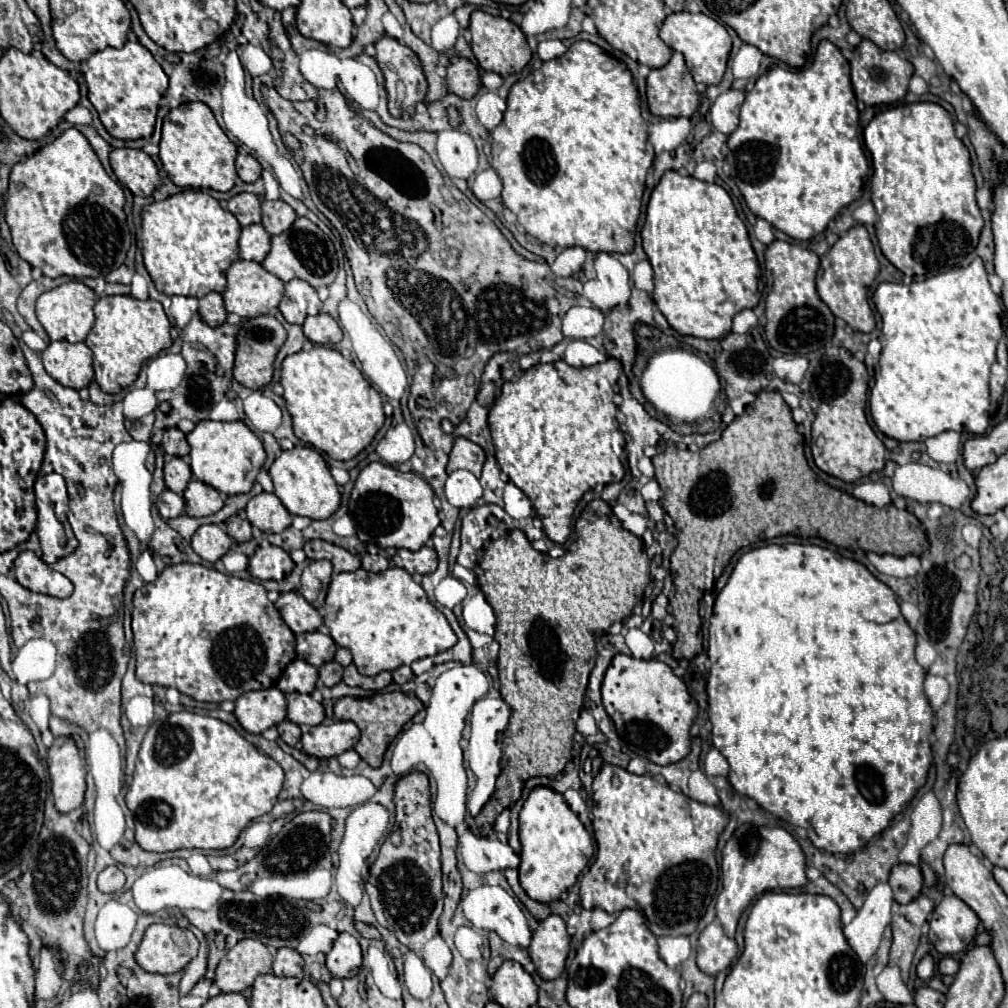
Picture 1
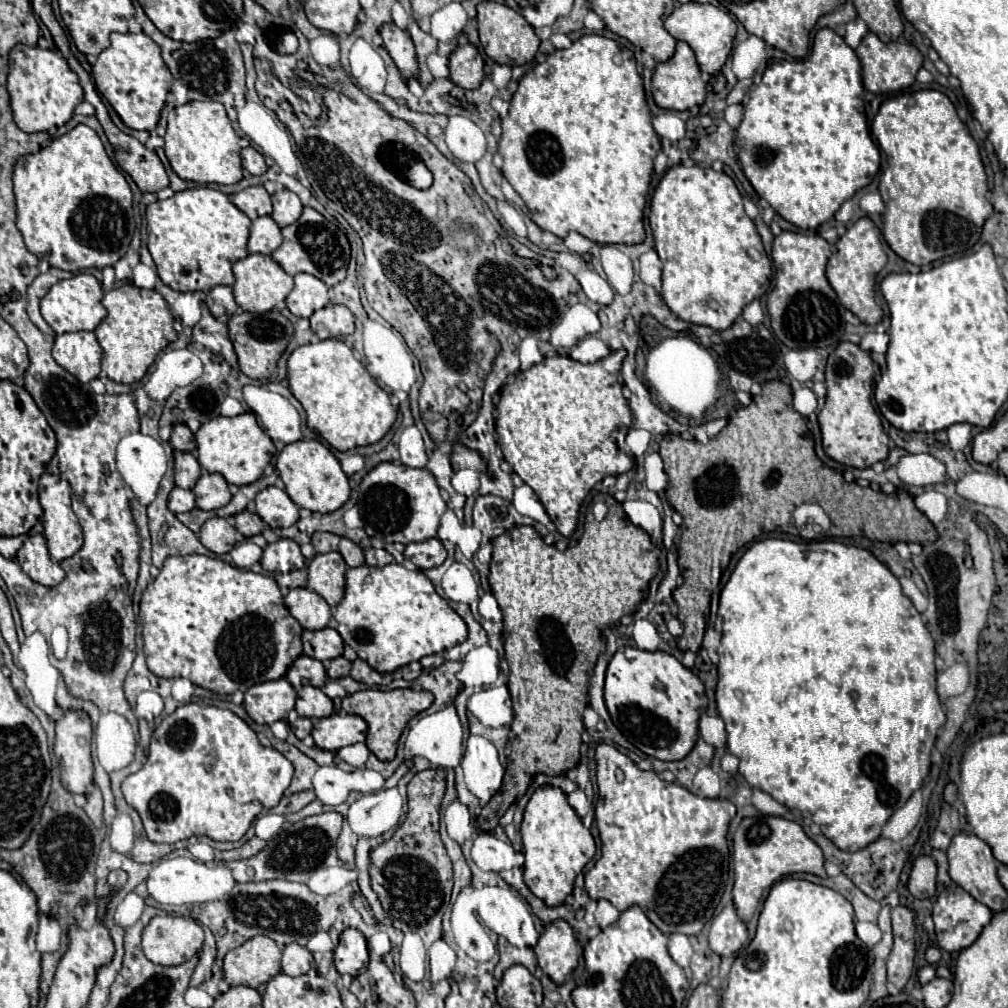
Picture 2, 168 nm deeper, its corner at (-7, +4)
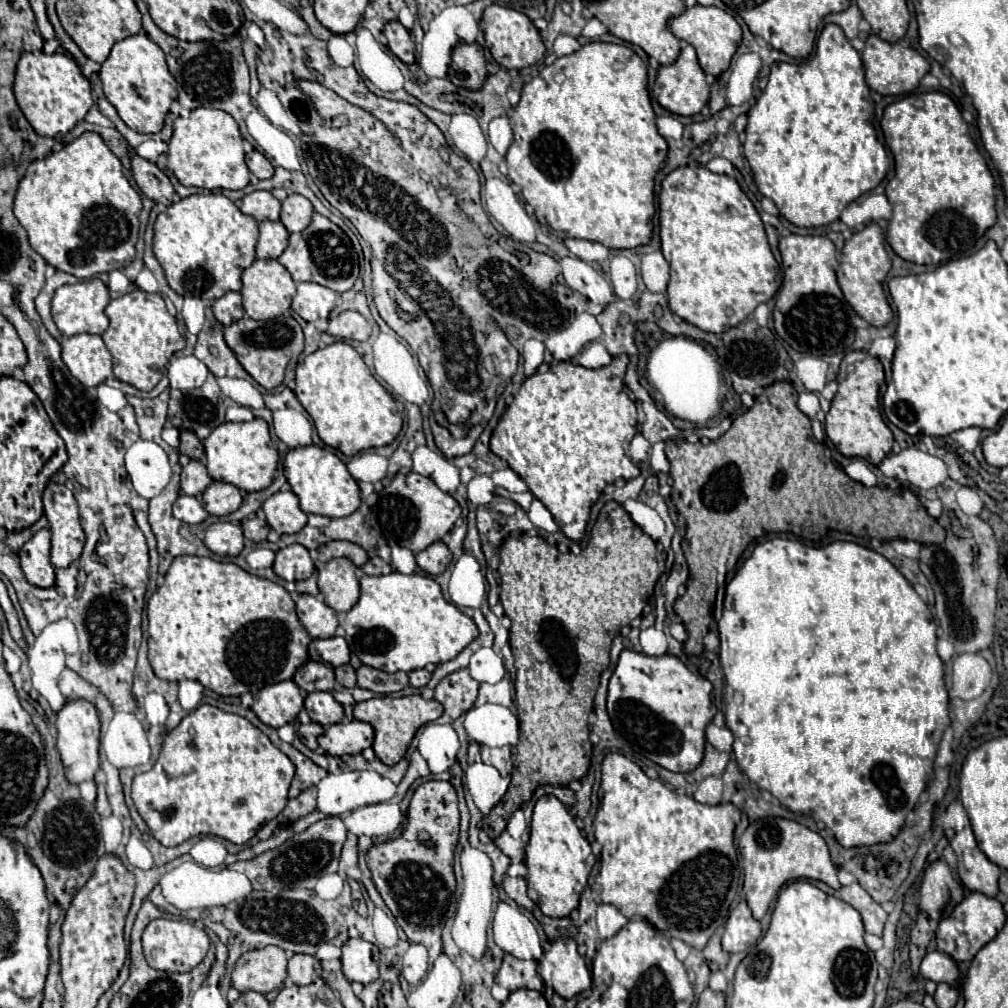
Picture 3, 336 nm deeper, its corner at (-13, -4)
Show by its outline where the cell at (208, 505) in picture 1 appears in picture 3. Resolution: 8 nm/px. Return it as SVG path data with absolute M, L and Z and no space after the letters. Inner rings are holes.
M212 482L202 494L204 508L214 516L228 516L242 504L242 494L228 482Z

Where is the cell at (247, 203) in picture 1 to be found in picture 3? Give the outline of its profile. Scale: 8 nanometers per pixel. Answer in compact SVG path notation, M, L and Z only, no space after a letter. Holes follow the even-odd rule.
M256 190L242 198L240 210L258 222L278 220L280 218L280 202L266 190Z

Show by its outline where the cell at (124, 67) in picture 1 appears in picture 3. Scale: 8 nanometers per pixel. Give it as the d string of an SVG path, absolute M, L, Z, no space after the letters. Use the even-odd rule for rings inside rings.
M134 34L114 44L110 56L100 68L100 80L108 102L118 110L120 118L142 134L160 132L164 118L176 100L176 80L172 78L164 52L146 34Z

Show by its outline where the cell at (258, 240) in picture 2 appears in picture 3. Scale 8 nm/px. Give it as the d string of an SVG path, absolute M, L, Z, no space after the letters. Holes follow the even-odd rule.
M260 222L260 236L256 244L258 258L278 258L288 246L288 230L282 222Z

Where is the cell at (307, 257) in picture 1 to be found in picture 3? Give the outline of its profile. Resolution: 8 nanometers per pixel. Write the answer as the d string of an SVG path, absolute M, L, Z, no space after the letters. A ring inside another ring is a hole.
M314 214L310 226L298 234L290 234L290 244L278 258L282 266L292 274L294 282L316 282L334 292L346 292L354 286L358 278L358 254L352 240L342 228L338 228L328 218Z

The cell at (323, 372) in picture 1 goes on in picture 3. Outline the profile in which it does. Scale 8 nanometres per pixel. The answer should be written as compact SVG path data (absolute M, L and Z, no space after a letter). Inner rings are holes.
M336 340L298 362L294 394L312 416L322 442L340 450L344 456L386 446L402 430L402 418L396 414L394 398L372 376L362 356L342 340Z

